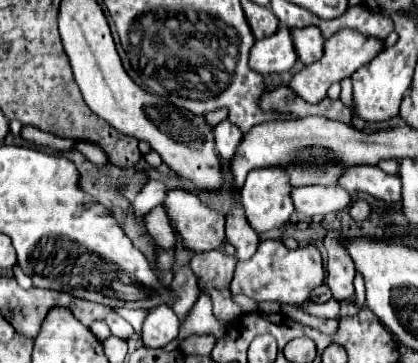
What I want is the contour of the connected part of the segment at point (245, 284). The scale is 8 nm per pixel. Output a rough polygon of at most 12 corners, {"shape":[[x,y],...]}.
{"shape":[[265,239],[239,261],[231,293],[305,303],[323,285],[312,245]]}

